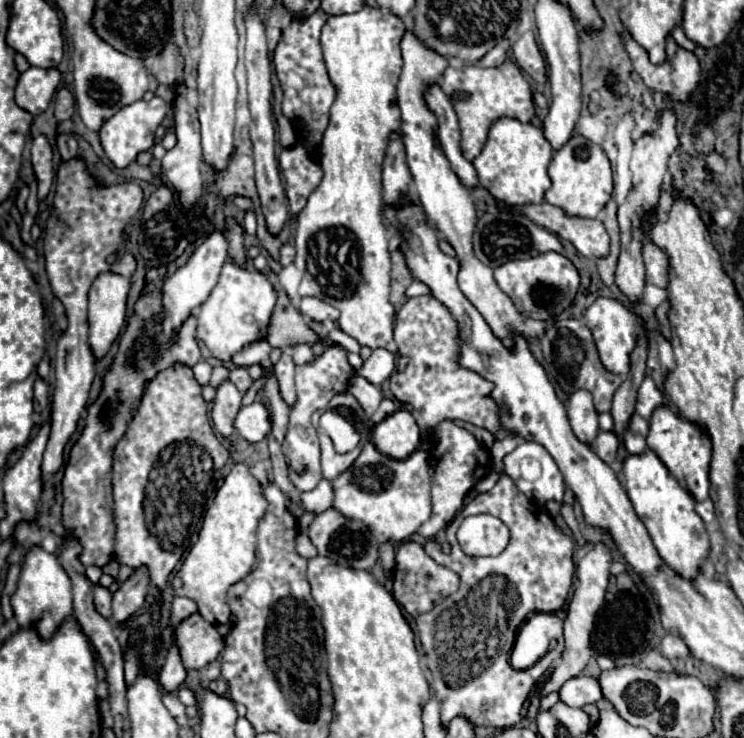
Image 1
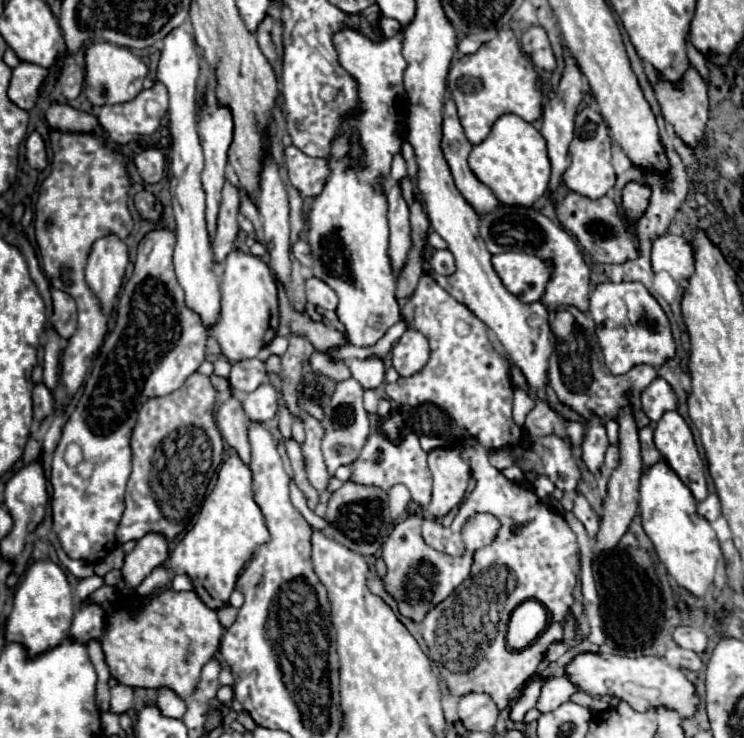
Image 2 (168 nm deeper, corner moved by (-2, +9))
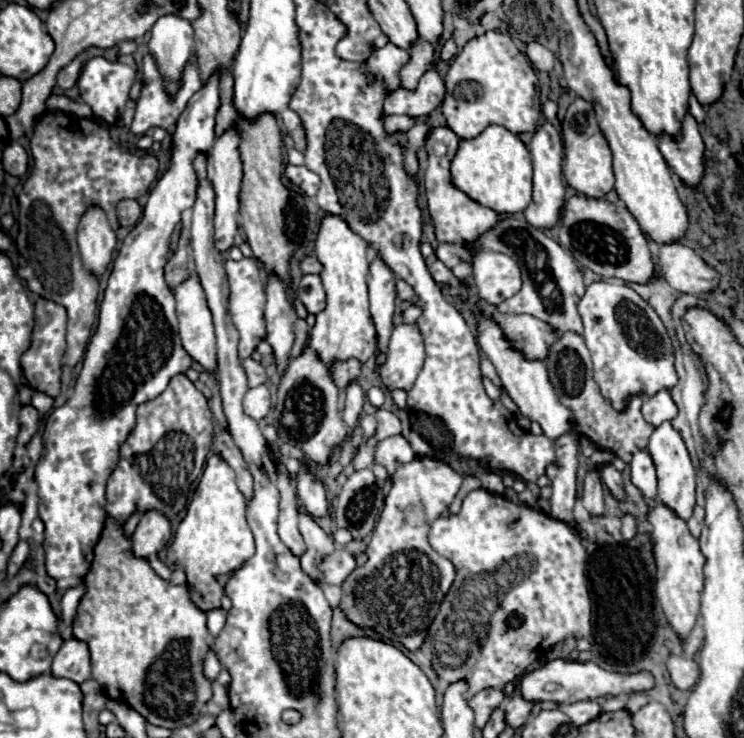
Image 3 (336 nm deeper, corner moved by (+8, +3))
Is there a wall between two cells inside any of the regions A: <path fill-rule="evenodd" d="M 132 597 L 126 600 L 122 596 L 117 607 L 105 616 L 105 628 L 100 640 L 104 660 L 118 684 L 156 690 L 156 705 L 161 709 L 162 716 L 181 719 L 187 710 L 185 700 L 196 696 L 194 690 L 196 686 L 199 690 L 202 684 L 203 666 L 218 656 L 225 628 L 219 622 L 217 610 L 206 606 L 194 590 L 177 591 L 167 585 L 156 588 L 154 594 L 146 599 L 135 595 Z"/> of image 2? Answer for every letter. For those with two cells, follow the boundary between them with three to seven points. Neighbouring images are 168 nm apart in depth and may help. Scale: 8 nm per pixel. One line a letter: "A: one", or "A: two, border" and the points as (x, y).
A: two, border (157, 691), (161, 687), (168, 687), (184, 701)

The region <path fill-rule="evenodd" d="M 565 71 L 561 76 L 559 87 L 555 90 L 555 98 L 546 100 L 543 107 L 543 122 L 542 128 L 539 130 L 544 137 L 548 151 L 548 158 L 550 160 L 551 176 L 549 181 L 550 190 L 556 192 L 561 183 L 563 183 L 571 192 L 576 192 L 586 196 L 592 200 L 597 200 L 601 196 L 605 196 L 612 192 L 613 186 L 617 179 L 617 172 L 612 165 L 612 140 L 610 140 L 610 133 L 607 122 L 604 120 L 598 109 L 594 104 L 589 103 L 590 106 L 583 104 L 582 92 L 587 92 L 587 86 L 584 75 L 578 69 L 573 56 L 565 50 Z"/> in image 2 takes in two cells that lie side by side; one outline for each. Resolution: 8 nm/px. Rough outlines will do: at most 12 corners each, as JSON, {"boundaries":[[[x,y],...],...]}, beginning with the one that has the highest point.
{"boundaries":[[[565,50],[555,98],[542,128],[556,192],[571,163],[575,116],[587,92],[584,75]],[[594,104],[575,116],[563,184],[592,200],[617,172],[607,122]]]}

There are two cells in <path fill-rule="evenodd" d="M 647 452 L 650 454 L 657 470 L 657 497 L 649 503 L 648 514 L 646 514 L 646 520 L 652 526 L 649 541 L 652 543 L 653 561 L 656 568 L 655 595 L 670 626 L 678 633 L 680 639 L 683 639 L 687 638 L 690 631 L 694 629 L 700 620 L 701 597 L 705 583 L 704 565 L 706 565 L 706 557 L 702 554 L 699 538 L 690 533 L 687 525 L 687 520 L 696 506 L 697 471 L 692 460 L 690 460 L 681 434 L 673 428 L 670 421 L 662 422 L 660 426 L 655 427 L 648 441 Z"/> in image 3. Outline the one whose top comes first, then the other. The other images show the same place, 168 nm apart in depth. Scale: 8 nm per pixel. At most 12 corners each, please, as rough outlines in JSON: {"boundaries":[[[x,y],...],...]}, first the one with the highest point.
{"boundaries":[[[670,421],[655,427],[647,452],[656,499],[688,520],[697,471]],[[656,498],[648,505],[655,595],[687,638],[700,620],[706,557]]]}

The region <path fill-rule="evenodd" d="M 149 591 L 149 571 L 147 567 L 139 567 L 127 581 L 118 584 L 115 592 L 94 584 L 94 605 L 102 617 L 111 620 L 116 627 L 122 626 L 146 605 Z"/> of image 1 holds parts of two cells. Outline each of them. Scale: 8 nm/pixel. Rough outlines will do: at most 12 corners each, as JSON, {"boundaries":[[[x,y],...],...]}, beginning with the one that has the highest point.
{"boundaries":[[[147,567],[118,584],[111,601],[117,627],[146,605]],[[94,584],[94,605],[98,613],[111,620],[113,592]]]}

